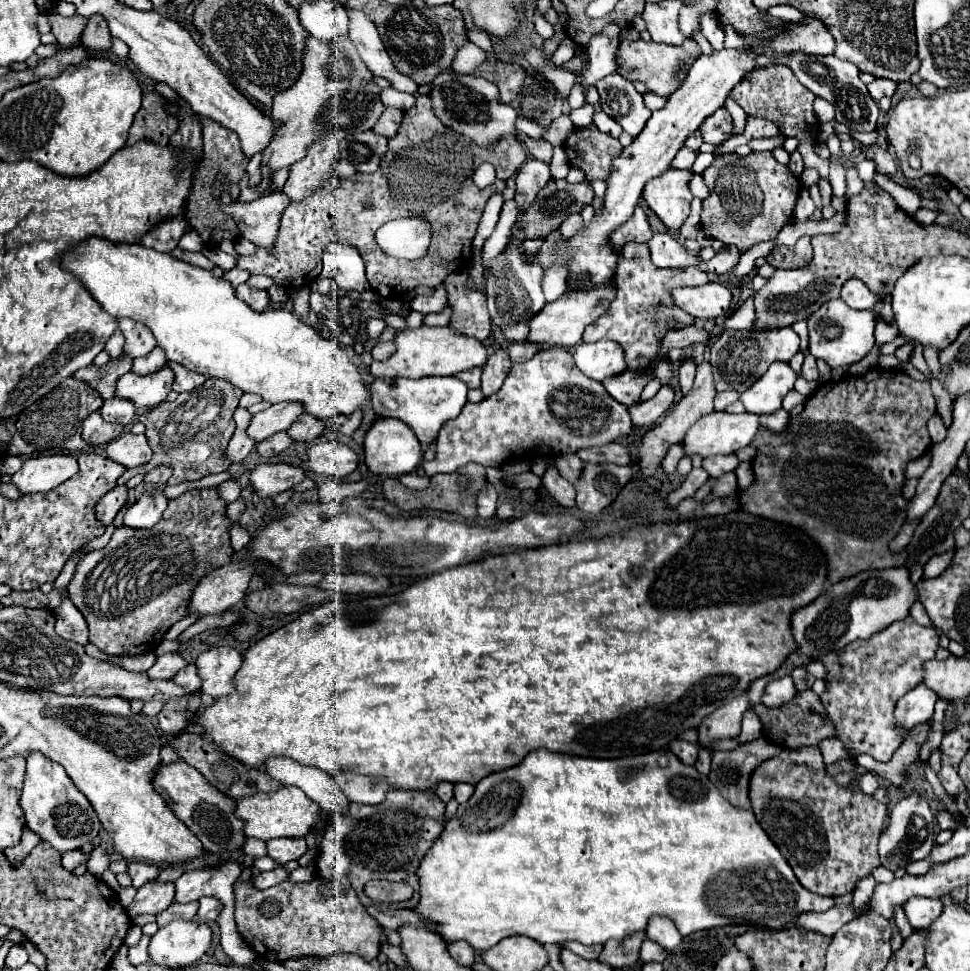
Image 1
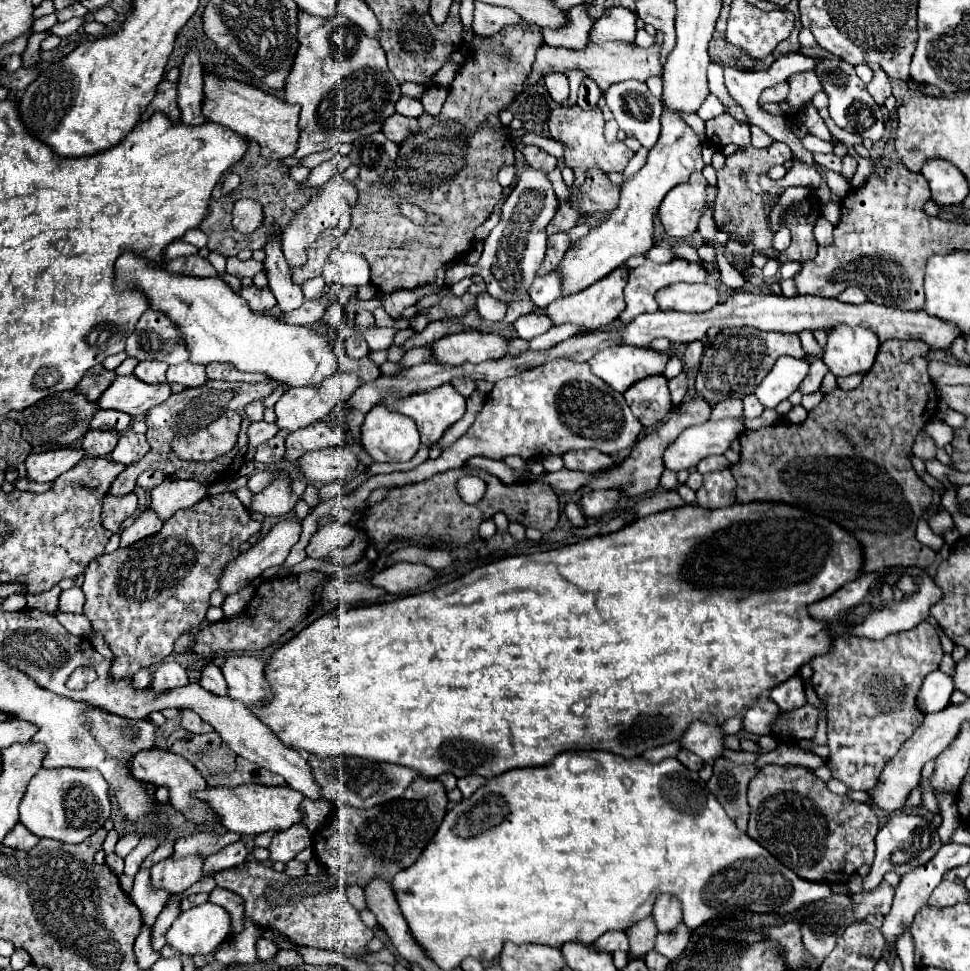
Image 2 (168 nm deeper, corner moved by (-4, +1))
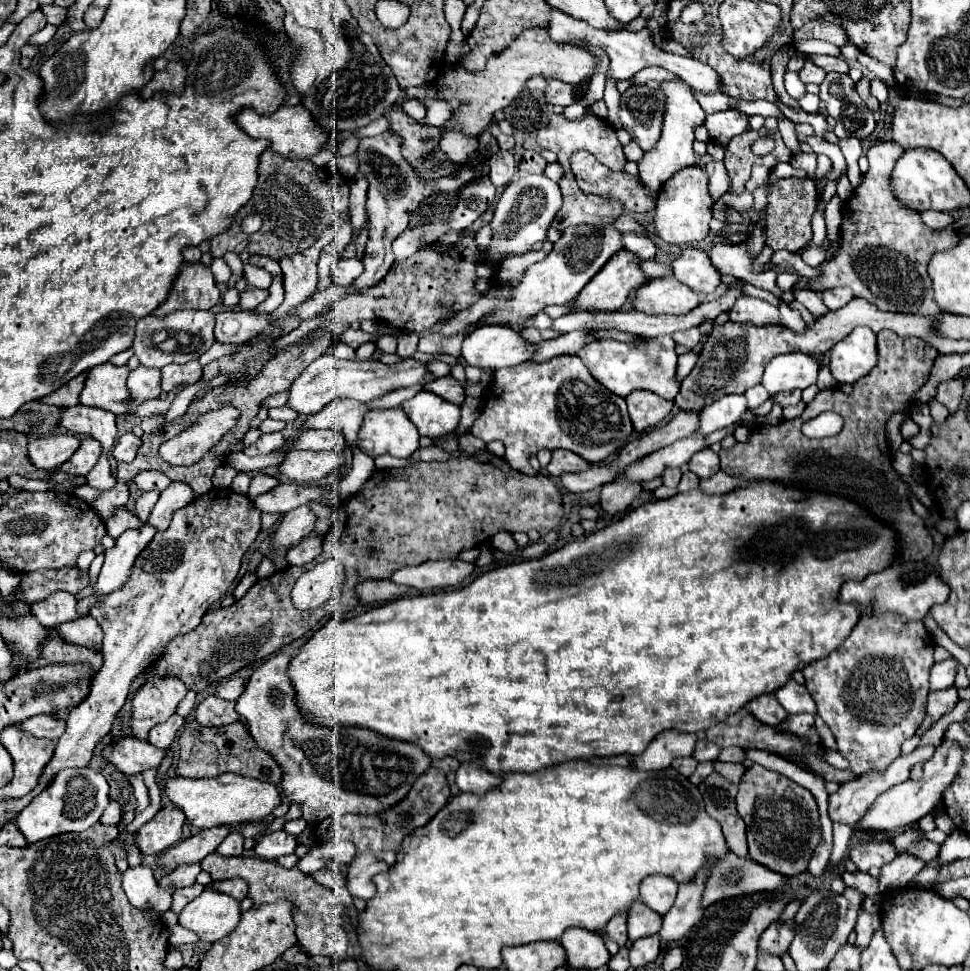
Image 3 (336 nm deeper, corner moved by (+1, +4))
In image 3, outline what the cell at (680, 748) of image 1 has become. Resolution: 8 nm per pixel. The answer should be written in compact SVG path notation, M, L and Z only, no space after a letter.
M691 756L689 758L677 758L677 760L673 760L671 766L673 766L673 770L677 770L679 774L689 778L695 772L695 768L697 768L697 760L693 760Z

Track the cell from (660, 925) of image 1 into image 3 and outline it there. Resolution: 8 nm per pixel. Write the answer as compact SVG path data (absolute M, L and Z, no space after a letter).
M663 874L643 878L639 886L641 902L645 902L657 914L667 914L667 910L675 902L675 894L677 894L677 882L673 882L673 878Z

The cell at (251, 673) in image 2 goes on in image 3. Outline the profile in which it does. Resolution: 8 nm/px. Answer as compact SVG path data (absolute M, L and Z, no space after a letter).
M275 654L261 668L253 670L247 680L247 688L237 700L237 712L247 722L249 734L255 738L257 746L273 756L281 766L283 794L299 804L303 810L303 820L307 824L321 822L329 816L339 814L381 814L389 806L395 806L411 790L413 782L431 766L431 758L417 746L409 742L397 742L393 738L381 738L373 730L361 730L361 726L343 726L341 730L325 730L325 726L309 726L301 712L297 710L297 696L293 694L293 684L289 682L287 668L293 654Z

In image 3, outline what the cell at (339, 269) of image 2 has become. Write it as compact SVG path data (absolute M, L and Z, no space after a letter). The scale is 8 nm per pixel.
M341 258L333 266L333 282L339 286L349 286L363 272L363 264L359 258Z

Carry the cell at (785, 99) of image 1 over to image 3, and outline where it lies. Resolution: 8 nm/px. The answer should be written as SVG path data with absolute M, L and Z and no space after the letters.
M807 56L807 58L805 58L805 66L801 68L799 76L801 76L801 82L805 82L805 84L809 84L809 82L813 82L813 84L821 84L823 78L825 78L825 70L819 68L817 64L813 64L811 58Z

